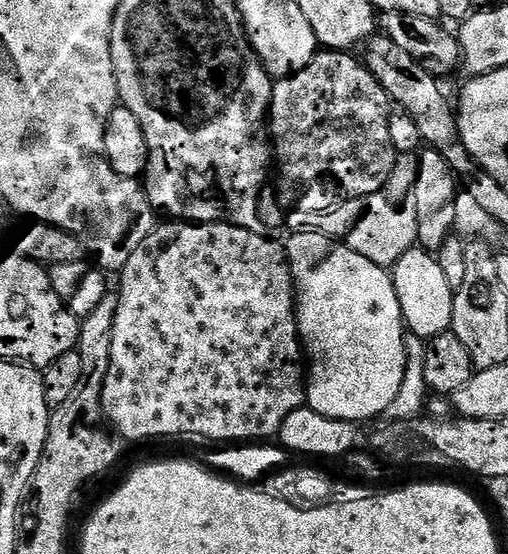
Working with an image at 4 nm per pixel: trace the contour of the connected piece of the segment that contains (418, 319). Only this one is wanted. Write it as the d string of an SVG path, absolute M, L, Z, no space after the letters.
M414 246L399 258L399 262L391 269L395 294L399 298L401 319L405 327L427 342L432 336L450 331L453 326L453 294L455 289L447 286L447 278L440 268L436 255L420 246Z

